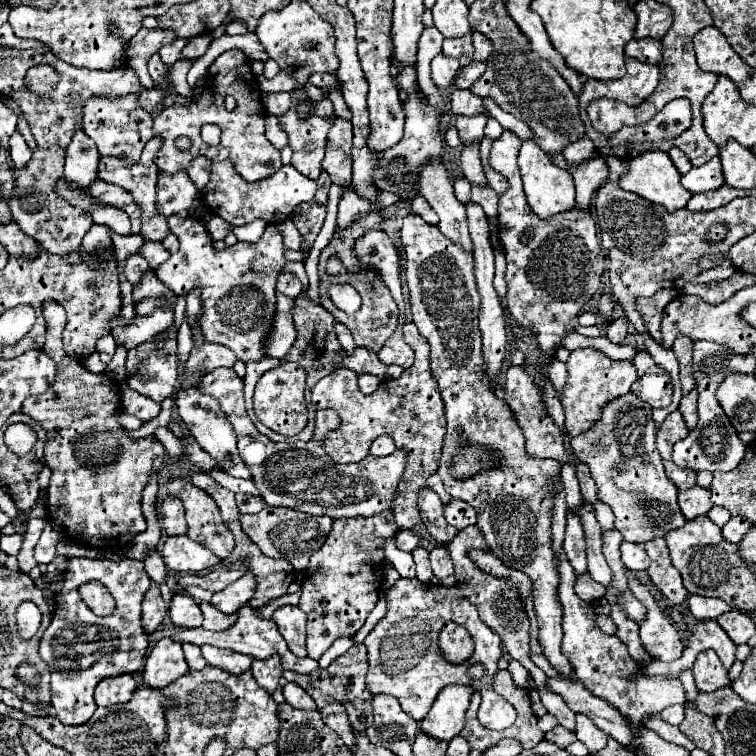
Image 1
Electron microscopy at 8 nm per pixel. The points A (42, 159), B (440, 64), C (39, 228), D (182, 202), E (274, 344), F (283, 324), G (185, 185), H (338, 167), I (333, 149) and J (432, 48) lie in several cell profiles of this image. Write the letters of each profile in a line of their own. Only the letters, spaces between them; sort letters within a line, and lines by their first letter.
A C
B
D G
E F
H I
J

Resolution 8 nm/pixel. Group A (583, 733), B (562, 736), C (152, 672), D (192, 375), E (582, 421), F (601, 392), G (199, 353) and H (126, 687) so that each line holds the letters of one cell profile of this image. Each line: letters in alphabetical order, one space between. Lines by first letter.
A
B
C
D G
E F
H

